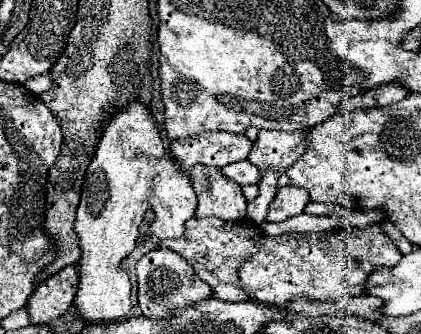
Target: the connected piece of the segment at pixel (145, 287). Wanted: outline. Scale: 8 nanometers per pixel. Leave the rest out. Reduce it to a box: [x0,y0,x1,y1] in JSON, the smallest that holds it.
[137,249,213,317]

